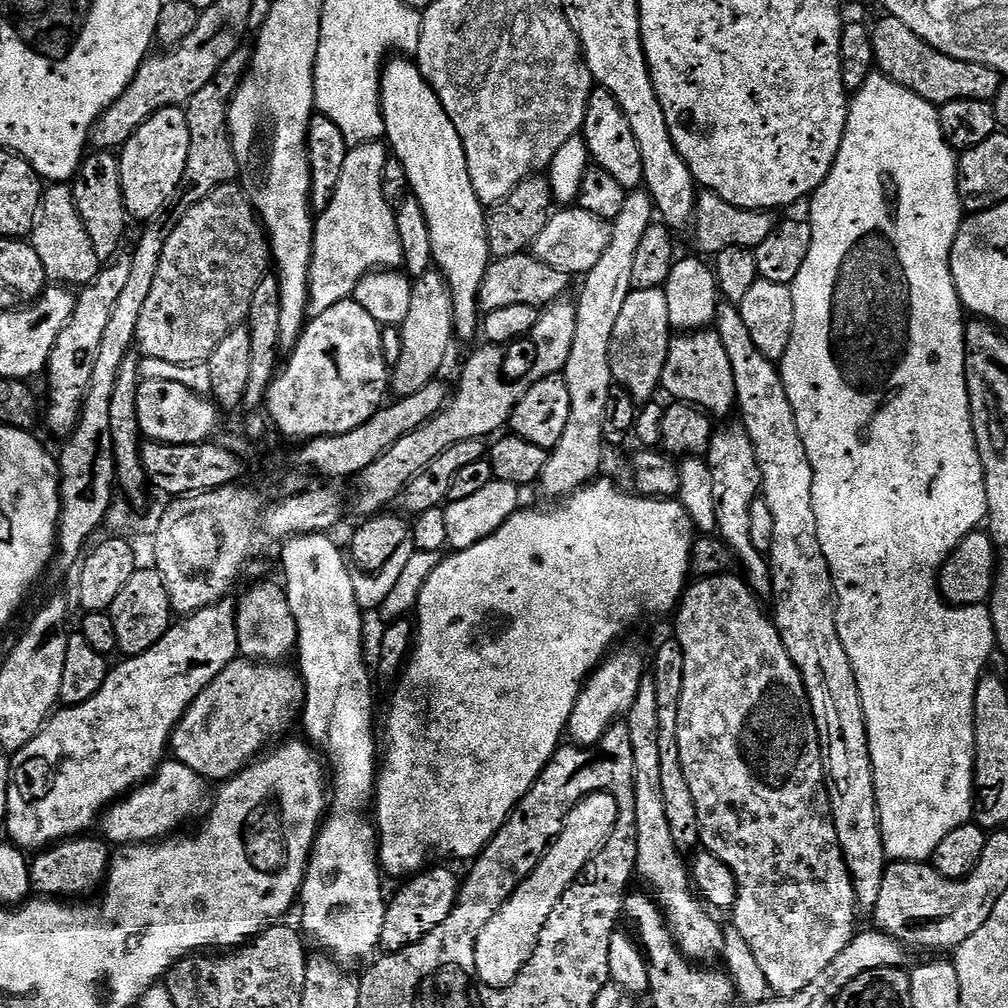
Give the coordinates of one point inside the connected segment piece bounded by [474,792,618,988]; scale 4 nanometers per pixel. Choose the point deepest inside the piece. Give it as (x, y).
(507, 942)

